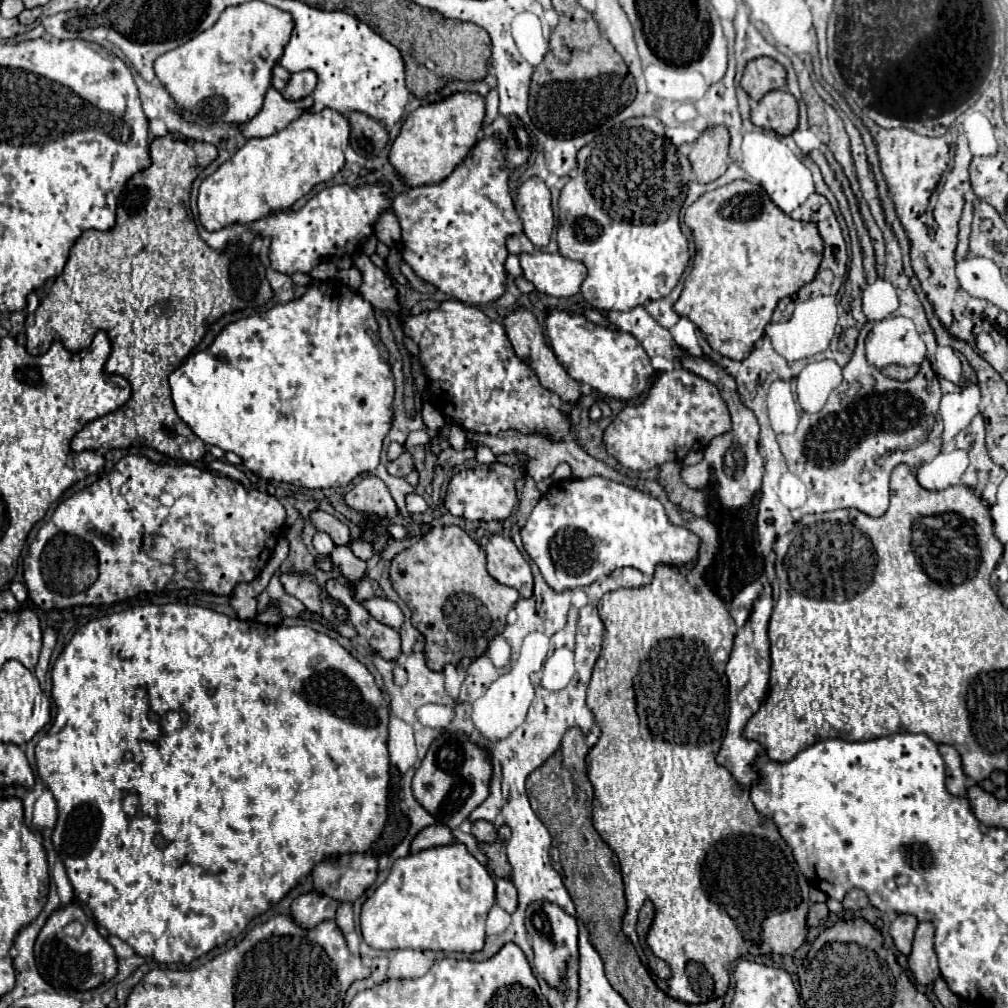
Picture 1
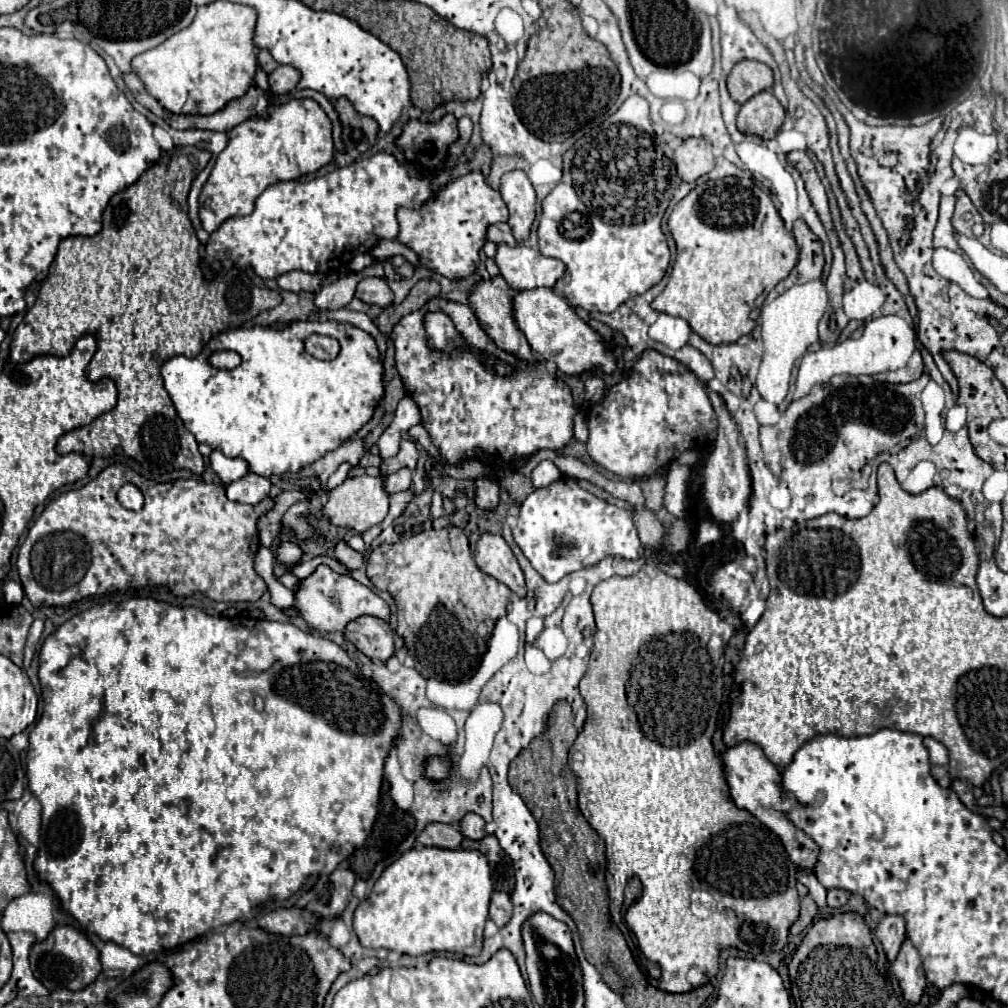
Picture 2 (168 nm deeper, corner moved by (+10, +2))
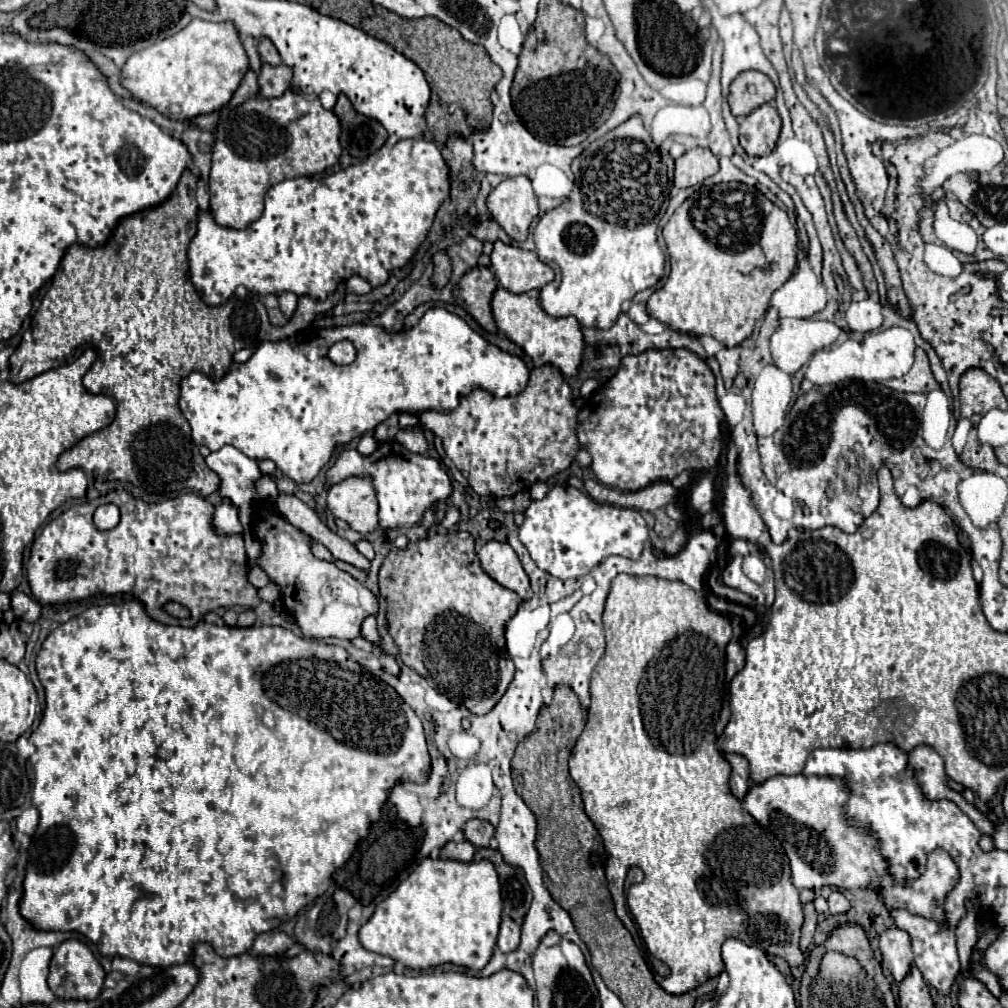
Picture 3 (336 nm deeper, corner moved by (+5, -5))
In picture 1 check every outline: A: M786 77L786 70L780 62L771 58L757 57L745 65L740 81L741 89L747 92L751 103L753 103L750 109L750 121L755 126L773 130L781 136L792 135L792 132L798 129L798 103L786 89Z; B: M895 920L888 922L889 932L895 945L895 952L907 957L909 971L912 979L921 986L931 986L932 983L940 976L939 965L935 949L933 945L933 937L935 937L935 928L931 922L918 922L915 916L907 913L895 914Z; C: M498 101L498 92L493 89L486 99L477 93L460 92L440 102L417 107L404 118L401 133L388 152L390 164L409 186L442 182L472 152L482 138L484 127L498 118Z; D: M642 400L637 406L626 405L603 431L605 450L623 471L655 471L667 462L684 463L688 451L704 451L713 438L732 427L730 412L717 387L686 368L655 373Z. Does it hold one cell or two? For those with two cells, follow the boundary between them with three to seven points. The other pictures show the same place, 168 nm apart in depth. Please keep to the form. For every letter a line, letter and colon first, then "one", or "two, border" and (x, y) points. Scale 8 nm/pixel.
A: two, border (785, 89), (773, 89), (752, 102)
B: two, border (920, 923), (915, 928), (908, 955)
C: two, border (486, 99), (481, 124), (483, 127)
D: one

